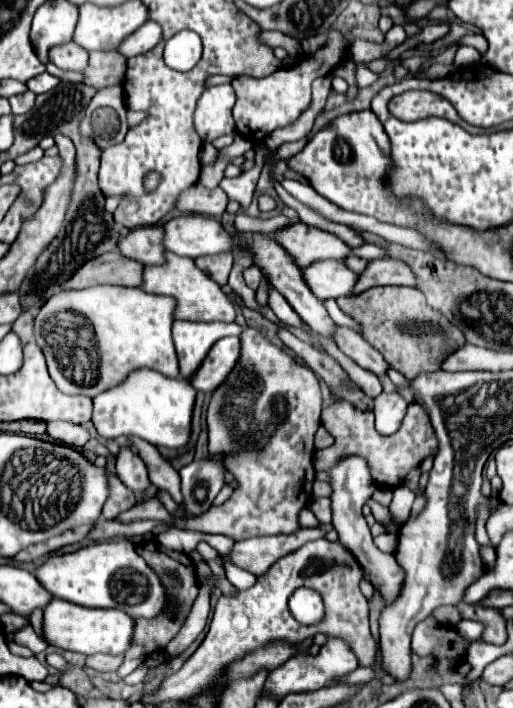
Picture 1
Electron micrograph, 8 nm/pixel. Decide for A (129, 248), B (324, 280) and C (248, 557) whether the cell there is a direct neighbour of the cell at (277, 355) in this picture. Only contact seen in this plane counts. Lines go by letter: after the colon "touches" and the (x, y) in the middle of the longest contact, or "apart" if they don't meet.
A: apart
B: apart
C: touches (268, 534)

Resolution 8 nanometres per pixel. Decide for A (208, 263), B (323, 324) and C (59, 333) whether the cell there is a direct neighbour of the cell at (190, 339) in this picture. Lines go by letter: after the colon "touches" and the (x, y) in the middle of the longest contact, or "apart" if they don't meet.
A: apart
B: apart
C: touches (175, 349)

